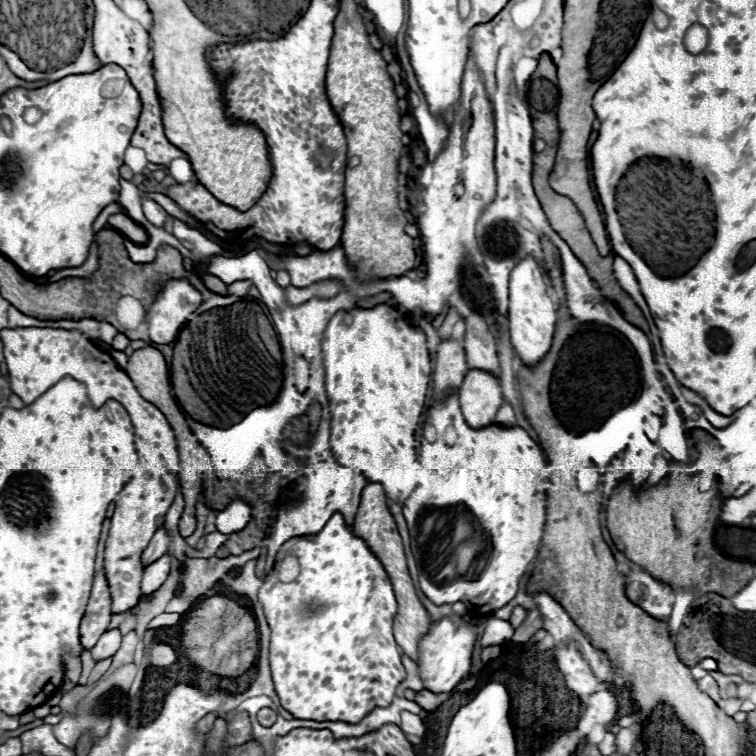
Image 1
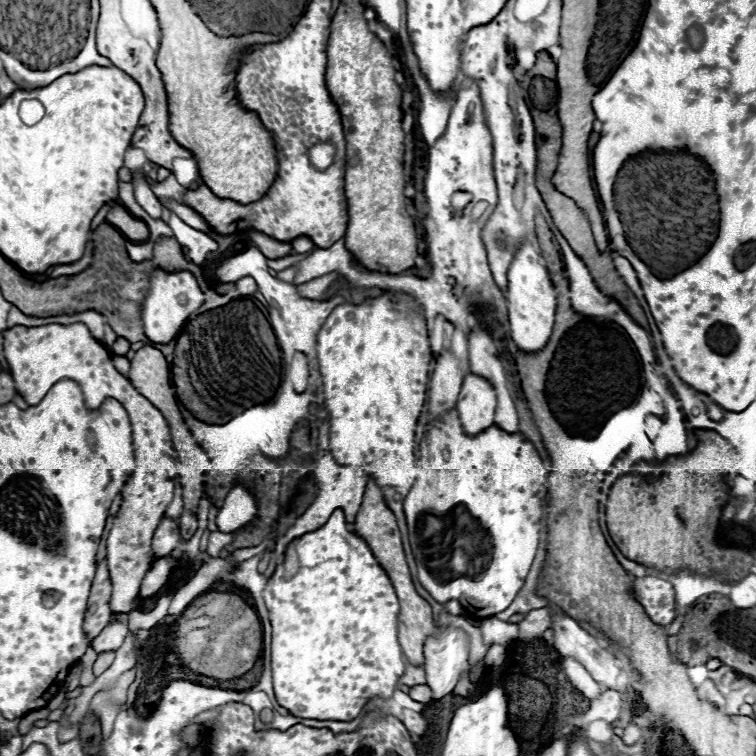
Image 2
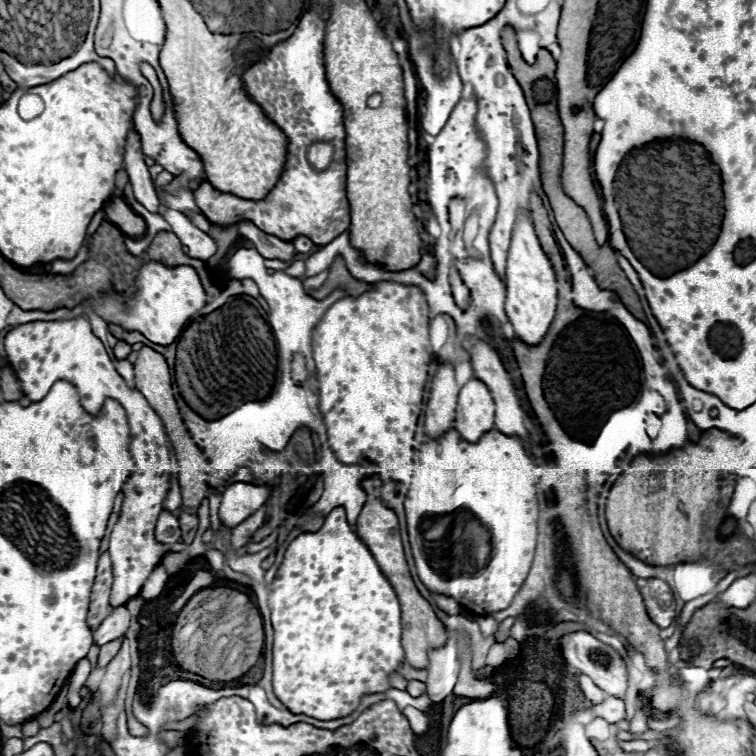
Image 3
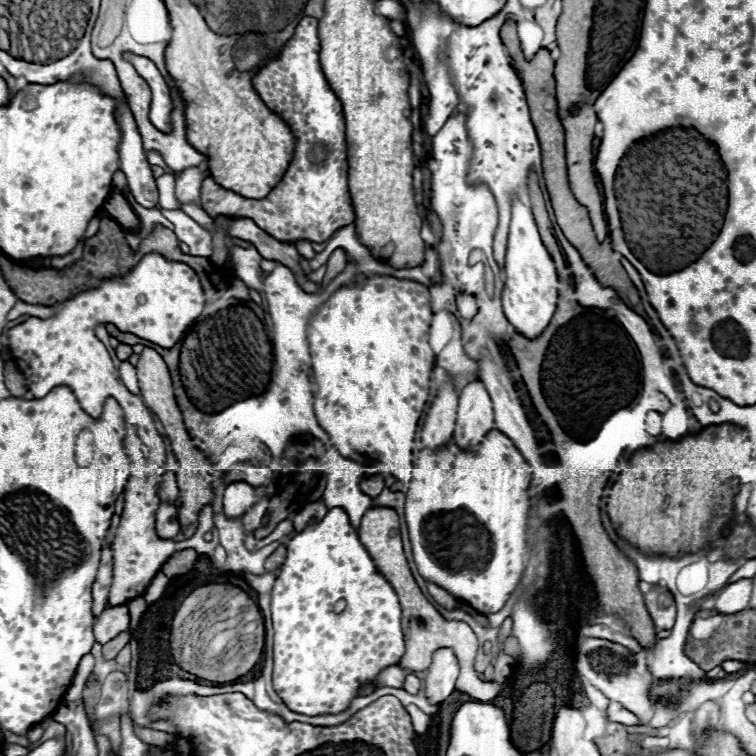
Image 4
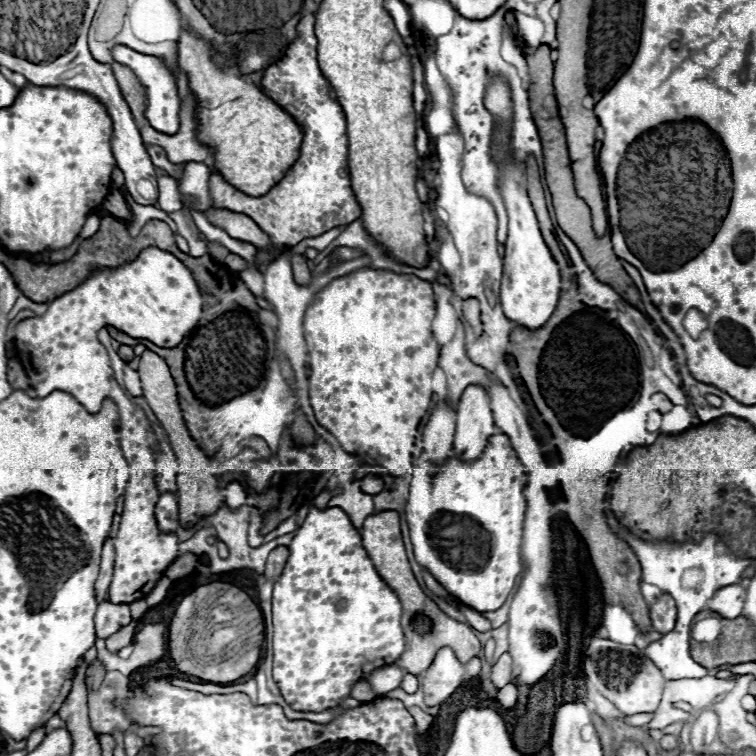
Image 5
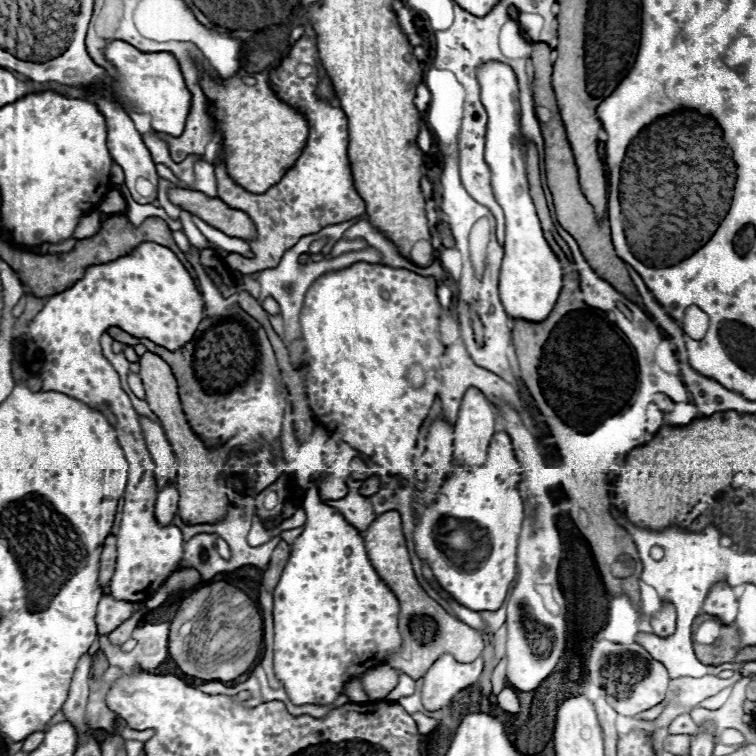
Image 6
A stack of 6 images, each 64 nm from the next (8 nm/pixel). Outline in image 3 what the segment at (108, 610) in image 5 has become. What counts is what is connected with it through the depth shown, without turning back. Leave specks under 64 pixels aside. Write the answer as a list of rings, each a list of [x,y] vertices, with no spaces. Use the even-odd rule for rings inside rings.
[[[124,606],[112,608],[110,614],[102,620],[102,624],[94,630],[94,642],[102,646],[116,638],[122,638],[128,626],[130,626],[130,612]]]

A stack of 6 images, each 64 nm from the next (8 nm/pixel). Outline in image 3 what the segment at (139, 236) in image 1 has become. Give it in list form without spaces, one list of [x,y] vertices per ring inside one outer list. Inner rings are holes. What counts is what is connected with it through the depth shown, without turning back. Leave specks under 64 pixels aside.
[[[114,196],[104,206],[104,212],[106,212],[106,218],[112,218],[112,222],[116,222],[116,226],[120,226],[120,230],[124,230],[128,236],[142,236],[146,230],[146,224],[138,220],[138,216],[120,196]]]

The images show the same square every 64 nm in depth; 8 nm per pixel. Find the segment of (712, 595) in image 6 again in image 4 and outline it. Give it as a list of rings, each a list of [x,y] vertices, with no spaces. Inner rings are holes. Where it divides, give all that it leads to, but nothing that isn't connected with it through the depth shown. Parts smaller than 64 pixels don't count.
[[[738,580],[728,584],[712,602],[714,610],[720,614],[736,614],[748,606],[748,598],[752,594],[752,582],[750,580]]]

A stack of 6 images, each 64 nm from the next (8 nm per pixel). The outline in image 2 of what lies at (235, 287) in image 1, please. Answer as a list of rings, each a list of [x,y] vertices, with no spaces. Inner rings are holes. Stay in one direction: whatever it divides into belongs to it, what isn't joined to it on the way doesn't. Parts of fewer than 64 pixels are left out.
[[[244,277],[235,282],[238,292],[242,296],[251,296],[258,290],[255,280],[251,277]]]

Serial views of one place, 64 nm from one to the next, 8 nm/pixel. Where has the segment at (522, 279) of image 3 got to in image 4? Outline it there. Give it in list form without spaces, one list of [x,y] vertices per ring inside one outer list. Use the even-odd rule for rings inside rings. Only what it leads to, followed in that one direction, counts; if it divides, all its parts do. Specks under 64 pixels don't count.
[[[514,196],[512,198],[512,222],[504,264],[504,290],[502,290],[502,306],[508,322],[526,338],[536,338],[548,326],[558,300],[558,274],[556,266],[544,248],[530,206]]]

